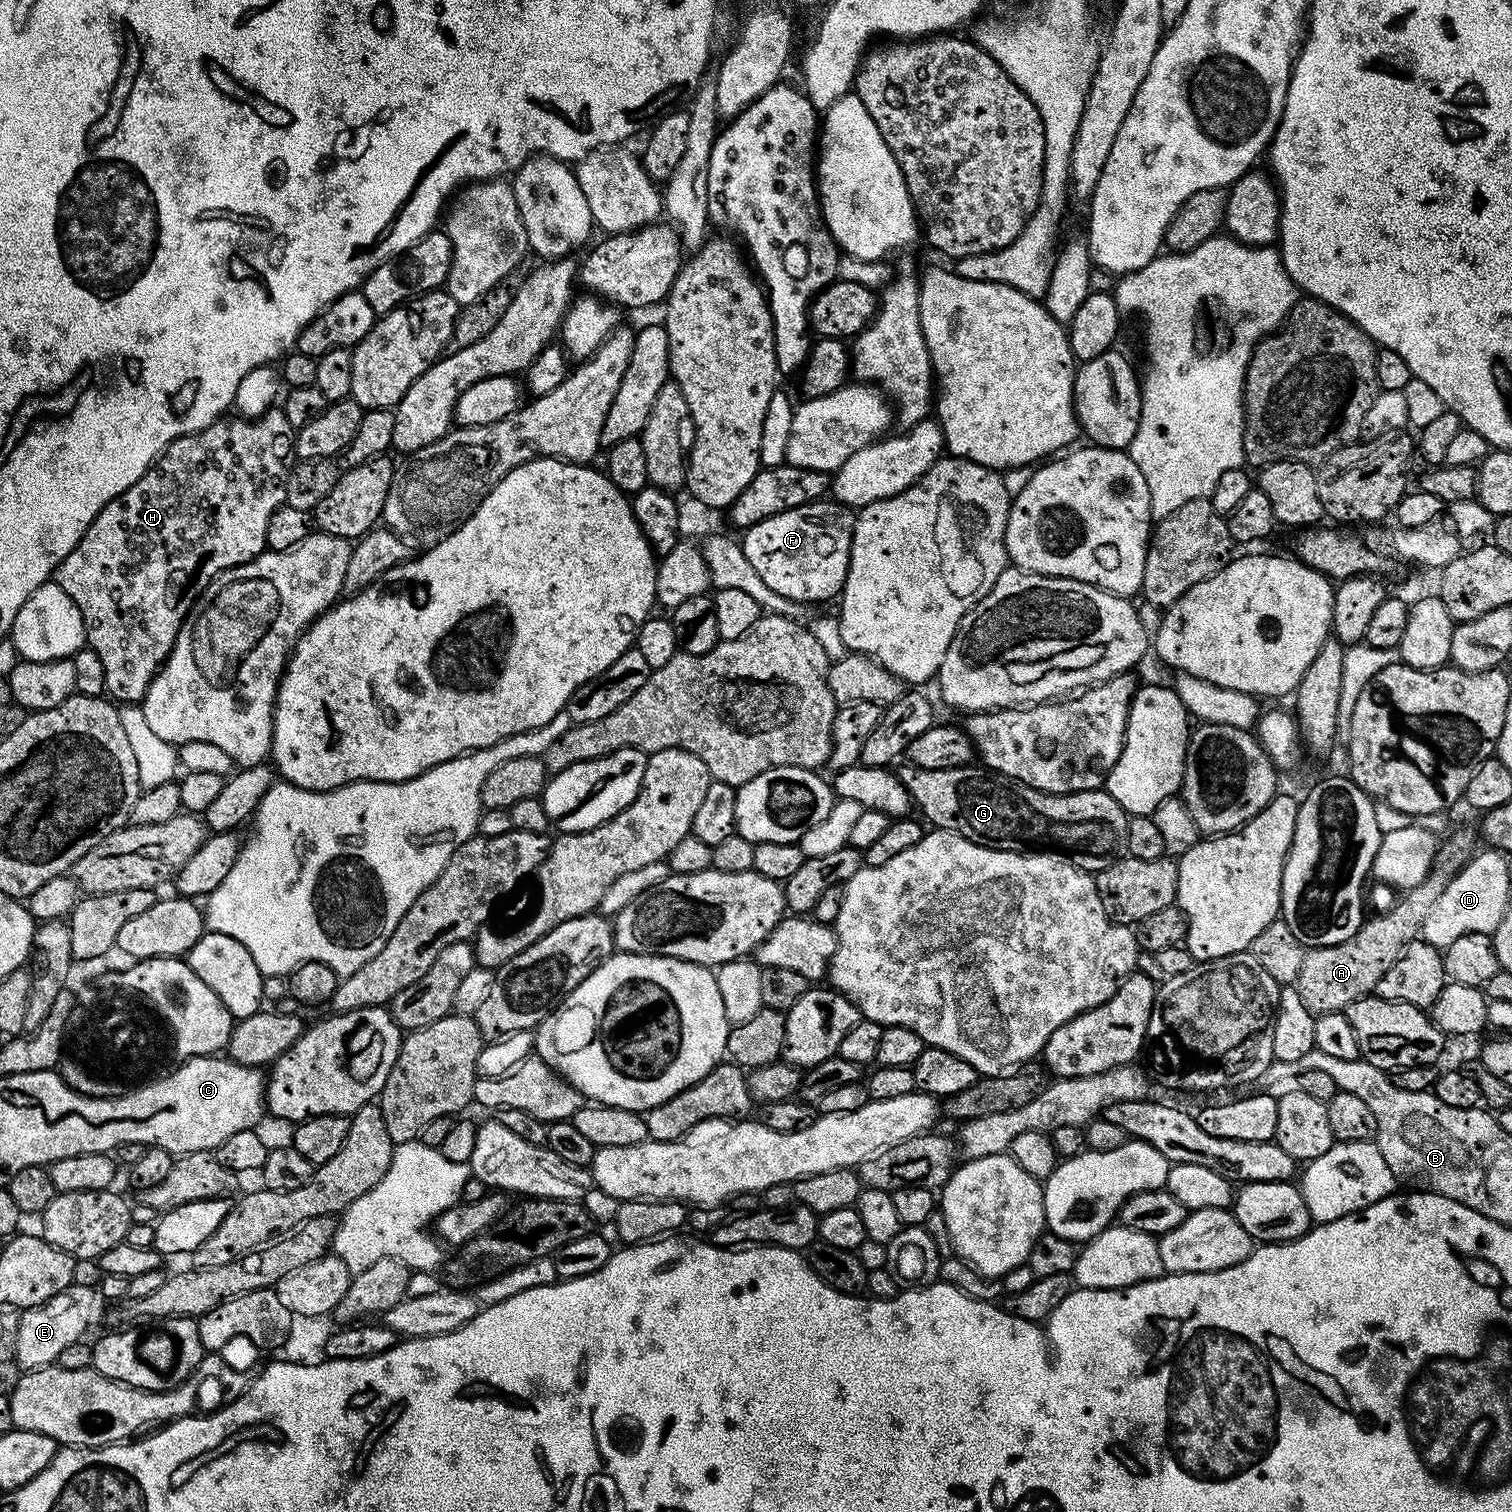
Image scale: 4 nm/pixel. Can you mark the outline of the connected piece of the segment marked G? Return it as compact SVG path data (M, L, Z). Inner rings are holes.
M904 762L899 765L898 775L918 812L920 808L921 814L919 815L933 829L953 832L983 848L997 848L1003 852L1039 850L1059 854L1071 860L1074 867L1089 874L1098 873L1106 866L1113 864L1115 860L1124 859L1127 853L1126 826L1130 816L1106 790L1050 794L1042 790L1034 790L1025 784L1019 784L1017 780L998 778L996 773L989 772L983 766L965 766L950 770L922 770L915 768L913 764Z

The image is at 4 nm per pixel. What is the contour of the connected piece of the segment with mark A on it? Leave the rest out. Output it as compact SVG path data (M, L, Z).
M1460 828L1445 844L1443 841L1439 845L1436 863L1429 876L1418 886L1407 889L1401 895L1404 897L1389 912L1384 912L1373 920L1372 917L1365 919L1356 934L1346 942L1338 942L1338 946L1322 946L1305 951L1302 971L1294 986L1298 994L1302 994L1302 1002L1306 1002L1306 1010L1310 1010L1315 1017L1331 1012L1344 1012L1350 1002L1358 1002L1358 998L1375 993L1378 978L1382 978L1382 974L1386 974L1386 970L1390 970L1390 966L1398 962L1408 943L1420 936L1434 902L1442 898L1442 890L1446 890L1452 877L1464 867L1470 853L1477 847L1474 832L1473 836L1470 829Z

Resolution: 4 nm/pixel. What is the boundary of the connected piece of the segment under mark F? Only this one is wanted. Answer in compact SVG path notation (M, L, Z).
M825 498L750 526L743 533L742 547L750 566L774 594L815 606L819 600L835 601L844 591L855 525L853 509Z

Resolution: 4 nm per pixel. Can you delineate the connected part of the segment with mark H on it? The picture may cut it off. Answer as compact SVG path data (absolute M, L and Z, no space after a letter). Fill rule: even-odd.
M273 406L255 418L228 419L215 420L203 432L196 432L193 436L179 436L177 440L170 442L170 446L166 446L166 450L152 463L151 468L146 470L146 474L142 474L142 478L138 478L138 482L134 482L134 486L130 486L125 492L118 494L118 498L106 502L106 506L102 506L102 510L96 515L94 522L90 522L86 534L82 534L78 546L74 546L74 550L70 550L70 554L66 554L66 558L58 565L54 573L54 583L62 586L62 590L66 590L66 594L70 594L70 602L74 602L74 606L78 606L78 610L82 614L87 647L92 648L94 654L98 654L98 658L106 670L105 693L121 705L136 706L143 701L150 682L155 678L160 667L164 665L164 660L176 641L176 634L182 626L185 616L195 604L197 596L204 591L204 587L218 574L222 574L234 566L242 566L256 556L263 554L266 550L266 522L270 520L270 514L274 514L274 510L278 510L284 503L284 478L286 475L284 448L295 449L296 433L290 426L290 422L286 422L283 407Z

